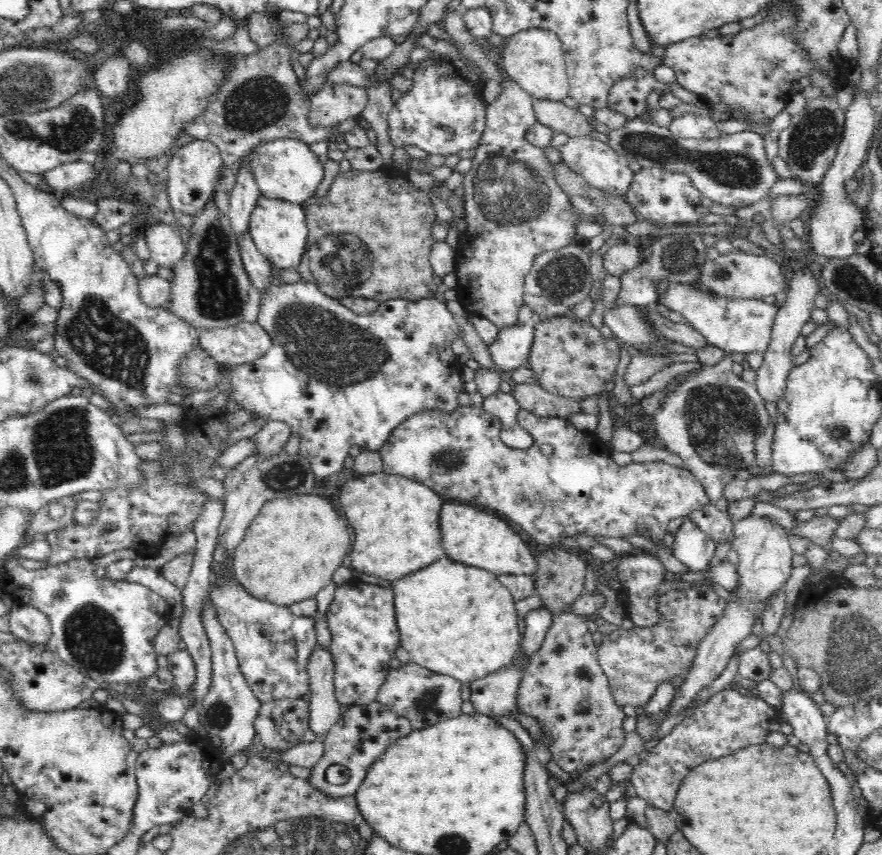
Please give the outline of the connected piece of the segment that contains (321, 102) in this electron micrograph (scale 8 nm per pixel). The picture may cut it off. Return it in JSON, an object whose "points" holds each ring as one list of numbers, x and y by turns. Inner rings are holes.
{"points":[[328,86,313,96,309,121,316,127,334,127,350,116,360,117,368,99,363,86]]}

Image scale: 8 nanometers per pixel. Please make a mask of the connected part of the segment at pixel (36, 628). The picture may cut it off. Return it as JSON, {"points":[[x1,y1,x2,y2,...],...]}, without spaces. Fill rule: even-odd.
{"points":[[15,602,10,614,10,631,12,634,28,643,36,643,47,646,53,630,48,616,32,605,24,605]]}

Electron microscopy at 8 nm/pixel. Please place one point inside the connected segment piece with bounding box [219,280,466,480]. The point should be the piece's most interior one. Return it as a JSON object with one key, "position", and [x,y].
{"position":[339,379]}

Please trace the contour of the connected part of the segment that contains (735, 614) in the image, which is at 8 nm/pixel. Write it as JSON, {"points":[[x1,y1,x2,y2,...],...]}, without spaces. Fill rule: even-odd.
{"points":[[752,514,748,518,735,521,733,529,735,537,731,548,738,554,737,571,739,574,739,585,735,590,734,598,727,606,726,614,718,620,718,623,714,624,698,644,692,666,688,668,688,674,684,677,682,684,674,690,674,698,672,698,670,708,664,714,664,718,653,720,649,712,637,715,635,731,646,742,654,743,657,740,657,733,662,721,692,704,695,696,704,687,714,682,719,674,722,674,736,644,742,642,752,632,754,618,762,616,764,604,772,598,770,594,776,594,790,578,794,553,789,541,789,531,780,526,775,518]]}

